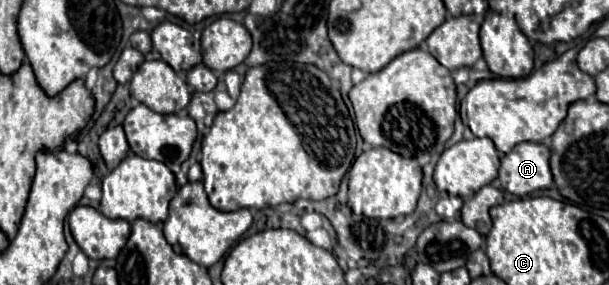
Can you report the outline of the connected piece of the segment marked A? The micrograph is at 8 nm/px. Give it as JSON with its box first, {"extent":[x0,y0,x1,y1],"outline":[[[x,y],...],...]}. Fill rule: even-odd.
{"extent":[500,142,552,196],"outline":[[[522,142],[512,152],[504,154],[500,166],[502,190],[526,196],[536,190],[544,190],[552,184],[550,172],[550,148],[544,144]]]}

